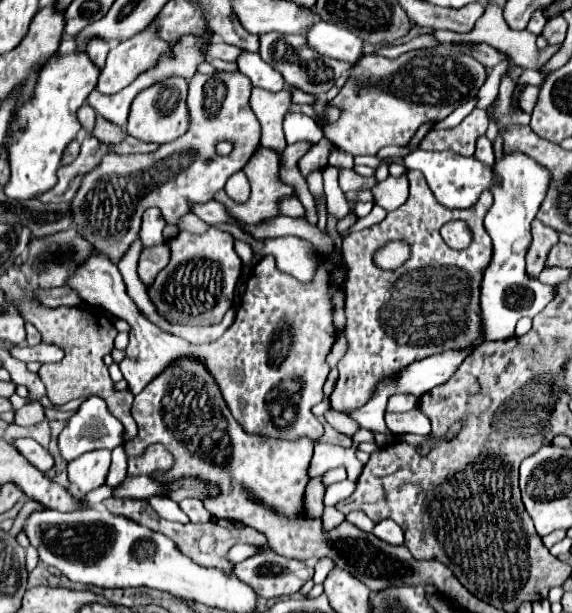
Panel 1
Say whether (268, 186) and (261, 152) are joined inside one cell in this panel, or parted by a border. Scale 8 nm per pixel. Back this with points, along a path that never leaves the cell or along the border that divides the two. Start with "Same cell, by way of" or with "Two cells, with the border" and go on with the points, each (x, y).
Same cell, by way of (261, 169)

